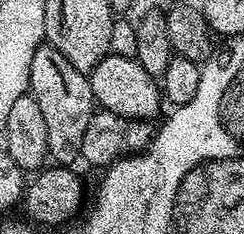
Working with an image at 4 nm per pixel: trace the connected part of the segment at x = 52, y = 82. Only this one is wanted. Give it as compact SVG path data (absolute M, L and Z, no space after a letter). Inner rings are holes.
M42 45L31 59L29 91L43 109L52 162L57 165L76 164L81 159L83 133L95 112L88 74L75 69L75 65L71 65L71 61L67 61L67 57L59 53L59 49Z

